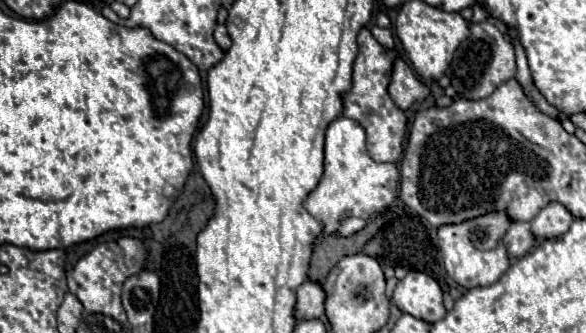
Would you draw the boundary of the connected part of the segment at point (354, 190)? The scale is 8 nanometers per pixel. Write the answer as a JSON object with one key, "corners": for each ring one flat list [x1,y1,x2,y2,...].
{"corners":[[337,118,329,124,325,134,325,172,319,184,309,192,303,206,323,226,323,234,335,234,341,220,349,216,369,218,385,210,399,184,399,170,395,164,377,164,369,158,365,148,365,130,351,118]]}

